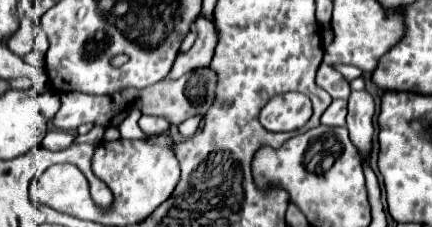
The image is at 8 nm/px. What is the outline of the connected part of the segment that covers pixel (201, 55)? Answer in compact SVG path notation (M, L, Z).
M198 17L196 31L198 31L198 39L196 39L194 47L190 51L186 51L186 53L178 53L178 57L174 61L174 67L172 67L170 75L168 75L170 81L180 79L188 71L202 69L202 67L210 65L212 55L214 55L214 47L216 47L214 25L208 19Z

